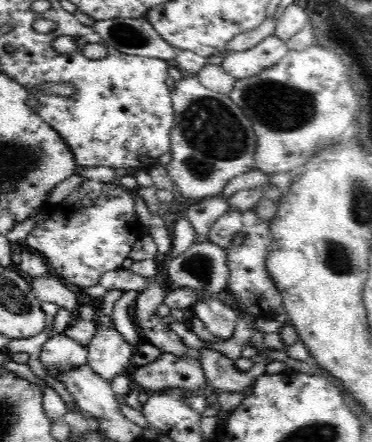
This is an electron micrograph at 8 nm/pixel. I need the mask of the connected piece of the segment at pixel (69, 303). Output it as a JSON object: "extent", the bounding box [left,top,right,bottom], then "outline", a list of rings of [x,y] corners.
{"extent":[30,274,79,326],"outline":[[[56,274],[46,278],[32,277],[30,290],[39,301],[55,303],[70,311],[68,326],[74,323],[79,304],[75,293],[66,287],[66,283],[60,277]]]}

